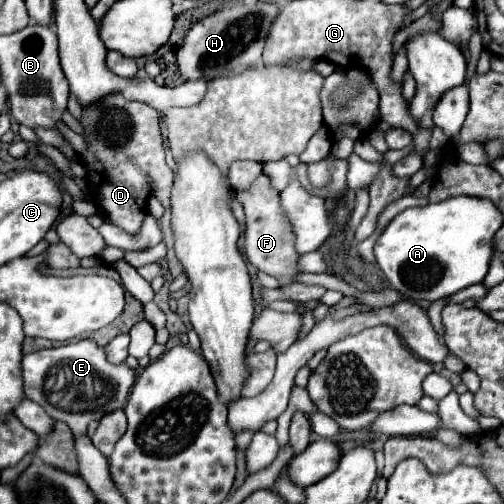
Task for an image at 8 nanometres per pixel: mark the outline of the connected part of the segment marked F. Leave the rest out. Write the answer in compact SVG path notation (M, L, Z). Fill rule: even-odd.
M260 174L246 190L236 192L236 200L242 204L246 214L246 258L258 270L274 276L280 282L280 288L294 282L300 274L298 260L300 254L294 248L294 236L290 224L284 224L284 217L280 205L280 192L270 186L270 178Z

